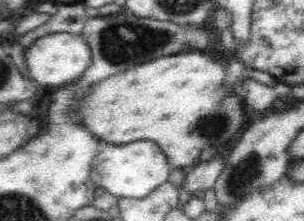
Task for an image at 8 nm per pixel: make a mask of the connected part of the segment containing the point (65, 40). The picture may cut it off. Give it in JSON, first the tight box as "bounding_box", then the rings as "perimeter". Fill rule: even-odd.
{"bounding_box":[24,32,92,87],"perimeter":[[[56,32],[33,41],[24,50],[29,76],[44,87],[62,87],[76,81],[87,70],[92,61],[91,49],[82,34]]]}

